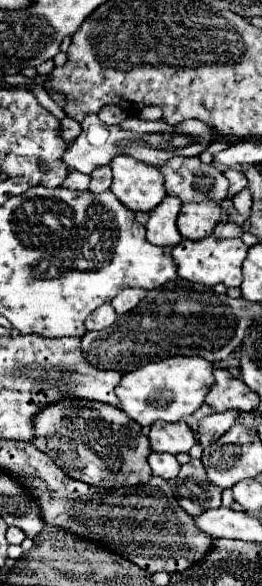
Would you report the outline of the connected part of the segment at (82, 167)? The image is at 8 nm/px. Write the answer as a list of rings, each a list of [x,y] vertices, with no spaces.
[[[92,113],[90,115],[84,115],[84,119],[80,123],[82,123],[82,135],[74,143],[70,143],[68,151],[64,153],[64,161],[68,163],[68,167],[70,169],[76,169],[80,173],[92,173],[98,167],[110,165],[112,159],[118,157],[118,155],[130,155],[136,161],[142,161],[146,165],[162,167],[168,159],[172,159],[176,155],[182,155],[182,157],[200,157],[210,143],[214,143],[214,141],[220,139],[220,135],[216,135],[216,137],[210,137],[206,141],[196,141],[196,143],[192,143],[192,145],[188,145],[184,149],[172,149],[172,147],[154,149],[154,147],[150,147],[144,141],[144,137],[150,135],[150,133],[170,133],[172,135],[174,133],[174,127],[166,125],[164,121],[142,121],[138,117],[128,117],[120,125],[106,125],[106,123],[102,123],[98,119],[98,115],[92,115]]]

